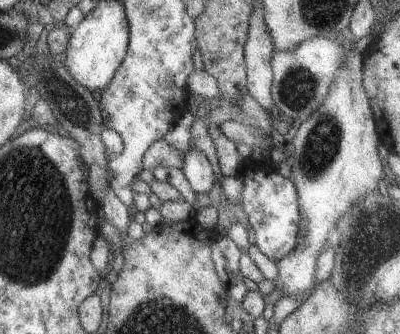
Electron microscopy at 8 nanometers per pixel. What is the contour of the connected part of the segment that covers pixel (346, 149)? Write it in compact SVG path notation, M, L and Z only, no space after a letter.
M348 50L341 57L341 66L336 68L333 80L322 103L306 119L299 123L298 130L292 139L292 152L288 157L290 165L290 179L297 191L297 204L306 215L306 235L302 247L296 245L291 252L281 257L275 264L278 275L275 287L282 289L284 295L301 294L314 285L314 267L317 256L324 251L326 241L332 242L335 237L335 223L356 201L370 191L378 190L378 179L384 178L382 159L378 158L376 145L379 139L374 118L369 106L369 99L362 85L362 60L361 54Z

